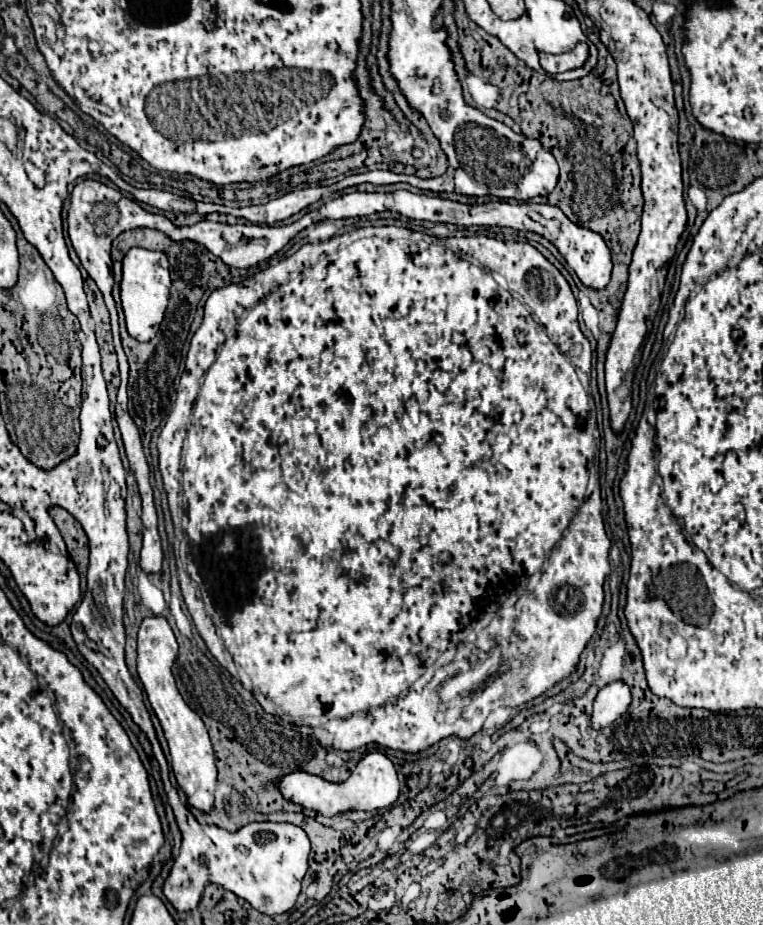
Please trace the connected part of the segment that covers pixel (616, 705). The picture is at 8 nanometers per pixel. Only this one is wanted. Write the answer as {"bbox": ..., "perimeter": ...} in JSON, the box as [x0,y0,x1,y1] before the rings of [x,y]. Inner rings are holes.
{"bbox":[593,681,631,727],"perimeter":[[[613,681],[605,685],[593,705],[593,727],[605,727],[619,719],[631,703],[631,693],[629,687],[621,681]]]}

